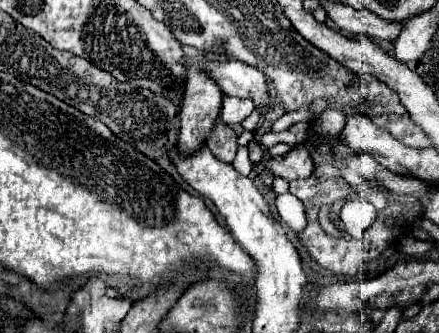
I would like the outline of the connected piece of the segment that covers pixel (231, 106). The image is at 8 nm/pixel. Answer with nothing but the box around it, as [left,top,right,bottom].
[222,97,254,125]

